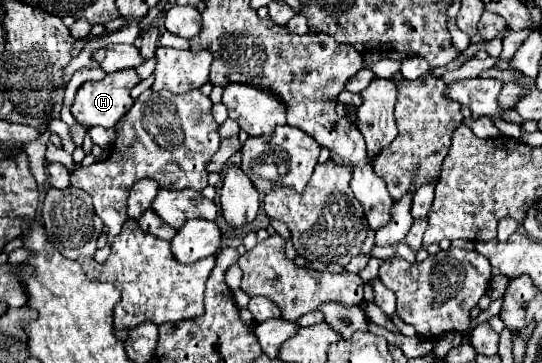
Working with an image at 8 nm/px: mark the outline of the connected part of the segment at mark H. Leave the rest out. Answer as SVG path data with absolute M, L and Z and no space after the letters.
M134 69L130 71L114 71L114 73L108 73L102 81L88 81L84 83L78 93L76 93L76 99L74 99L74 105L72 105L72 115L74 119L84 125L84 127L104 127L104 129L110 129L114 127L124 115L126 111L130 111L132 107L132 97L130 97L130 91L134 85L140 83L140 77L136 75Z

